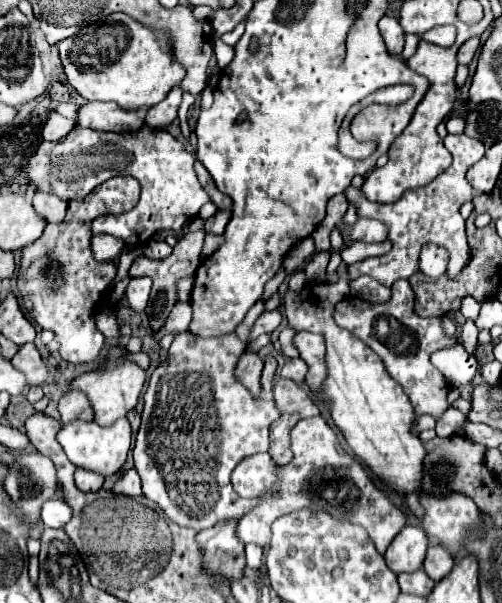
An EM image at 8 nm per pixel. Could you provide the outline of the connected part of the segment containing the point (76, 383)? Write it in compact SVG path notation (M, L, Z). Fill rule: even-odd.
M112 348L106 362L108 368L104 372L88 372L88 374L80 374L78 378L72 380L72 388L78 388L82 392L88 394L92 406L94 406L94 420L102 426L110 426L114 420L122 418L128 414L128 410L132 410L138 404L138 398L142 394L142 386L146 380L146 372L140 370L136 364L124 360L126 350L122 348Z

